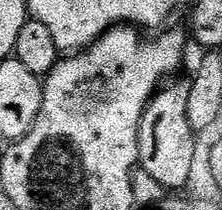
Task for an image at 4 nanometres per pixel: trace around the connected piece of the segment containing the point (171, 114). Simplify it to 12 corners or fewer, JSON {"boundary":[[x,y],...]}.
{"boundary":[[189,80],[150,98],[138,132],[141,172],[185,190],[196,132]]}

